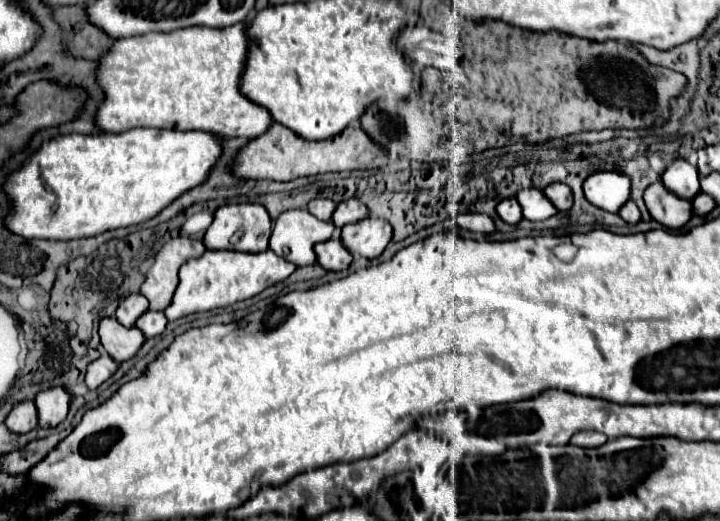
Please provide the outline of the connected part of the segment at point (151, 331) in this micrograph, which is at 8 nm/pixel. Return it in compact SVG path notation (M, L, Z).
M145 312L145 316L141 316L137 320L137 328L147 336L147 338L155 338L161 336L163 330L167 326L165 314L163 312Z

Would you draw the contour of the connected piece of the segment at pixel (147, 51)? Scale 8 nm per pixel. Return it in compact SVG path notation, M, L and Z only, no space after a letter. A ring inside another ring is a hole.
M239 22L227 28L189 26L173 32L153 32L143 36L121 38L113 50L99 58L99 82L105 90L105 102L97 112L97 126L103 132L127 132L131 128L177 128L177 130L207 130L223 138L257 138L273 124L269 110L253 104L241 92L241 76L245 70L249 48L249 24Z

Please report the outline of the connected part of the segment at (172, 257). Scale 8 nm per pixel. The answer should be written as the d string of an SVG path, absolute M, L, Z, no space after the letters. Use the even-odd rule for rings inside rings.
M175 238L169 240L155 256L155 264L147 270L141 294L149 300L149 310L165 310L171 304L171 298L179 284L179 268L197 256L205 254L201 240L193 238Z

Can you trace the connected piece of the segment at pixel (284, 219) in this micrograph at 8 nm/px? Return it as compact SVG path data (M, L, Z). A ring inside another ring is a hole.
M287 210L275 220L269 248L297 266L309 266L315 264L313 246L329 240L333 232L331 222L323 222L307 210Z

